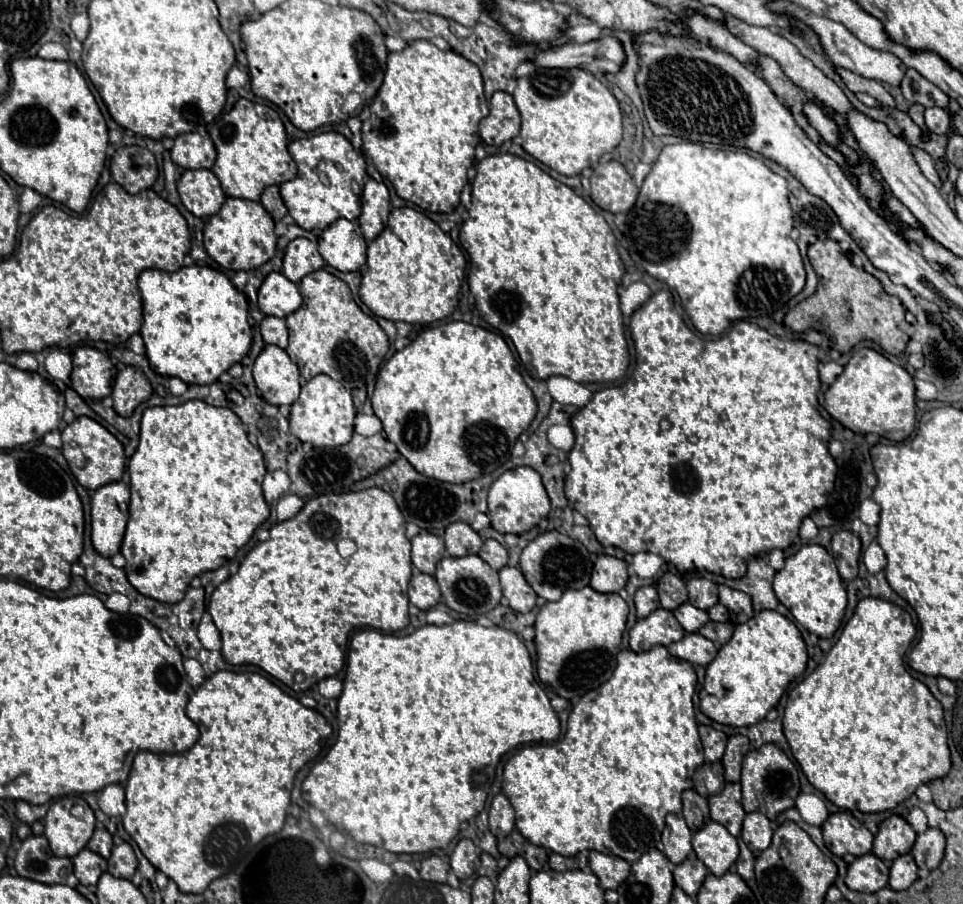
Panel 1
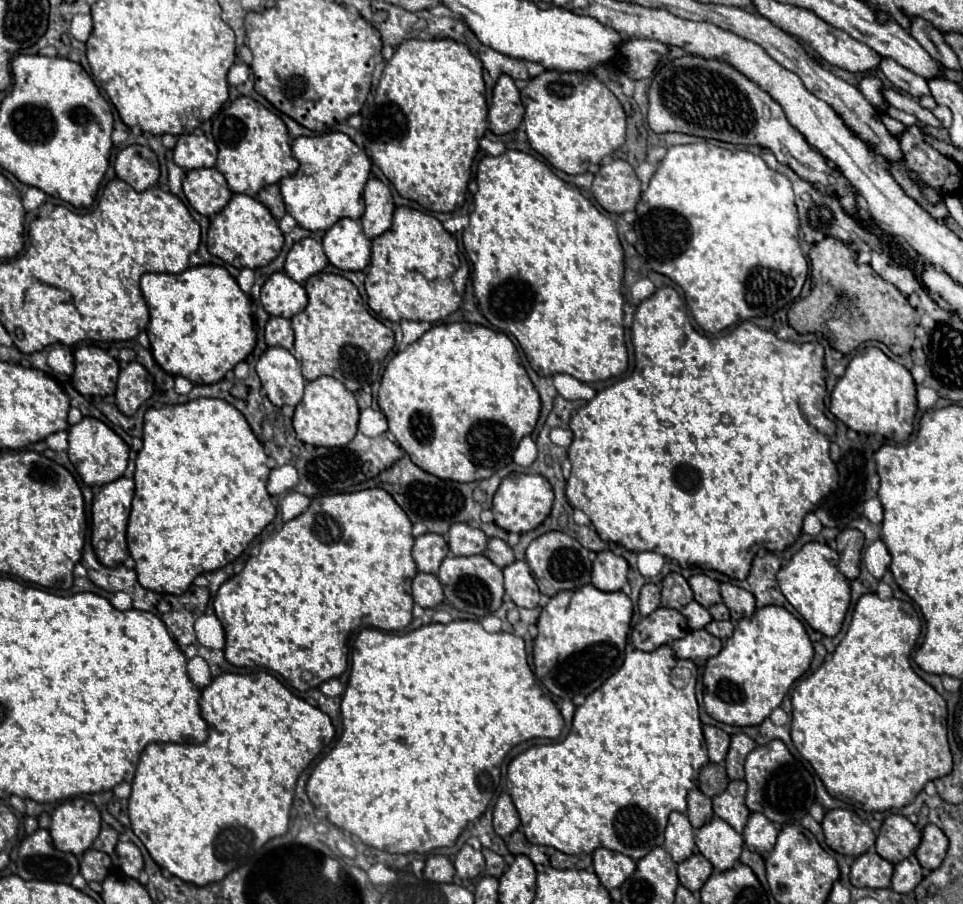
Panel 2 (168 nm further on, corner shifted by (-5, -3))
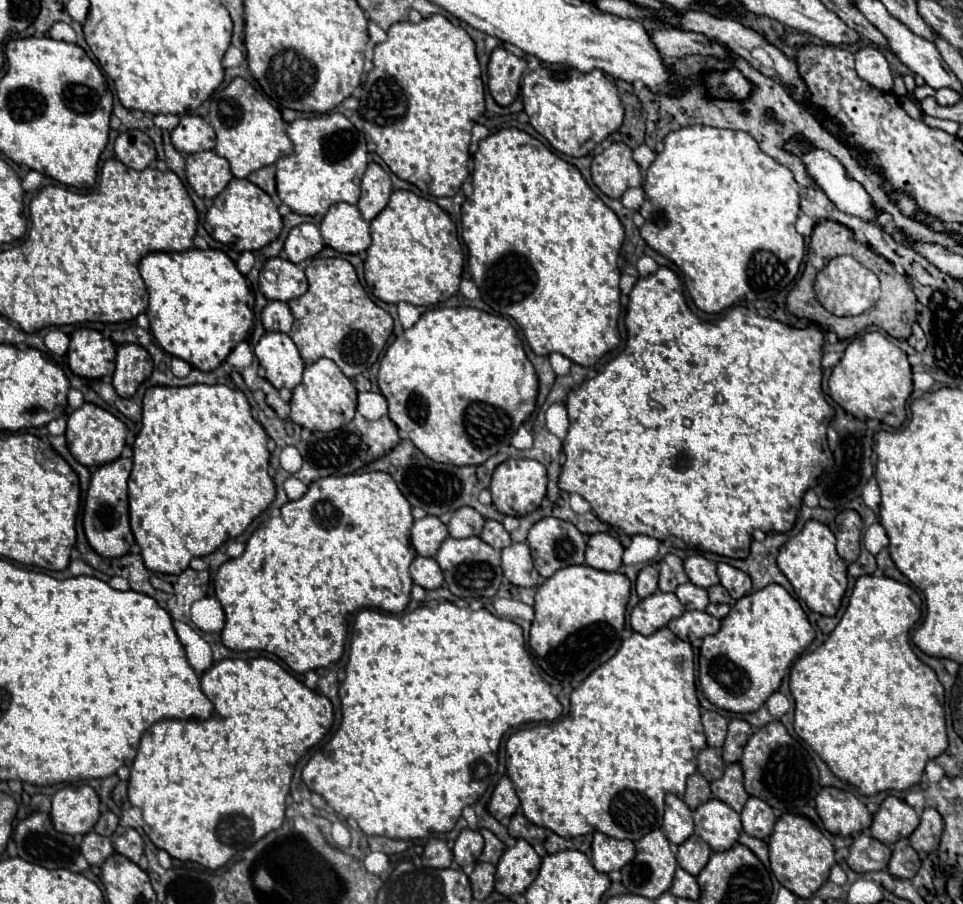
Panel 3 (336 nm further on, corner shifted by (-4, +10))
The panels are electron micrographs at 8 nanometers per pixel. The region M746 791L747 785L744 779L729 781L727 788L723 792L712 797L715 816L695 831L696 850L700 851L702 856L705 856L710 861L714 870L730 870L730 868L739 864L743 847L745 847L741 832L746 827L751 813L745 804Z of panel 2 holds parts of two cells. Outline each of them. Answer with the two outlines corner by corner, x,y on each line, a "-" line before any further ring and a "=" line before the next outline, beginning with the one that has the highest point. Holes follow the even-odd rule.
731,780
727,788
712,797
713,812
718,818
728,822
736,832
743,832
751,811
745,804
746,781
=
715,815
696,829
695,847
710,861
714,870
724,871
739,864
745,842
741,833

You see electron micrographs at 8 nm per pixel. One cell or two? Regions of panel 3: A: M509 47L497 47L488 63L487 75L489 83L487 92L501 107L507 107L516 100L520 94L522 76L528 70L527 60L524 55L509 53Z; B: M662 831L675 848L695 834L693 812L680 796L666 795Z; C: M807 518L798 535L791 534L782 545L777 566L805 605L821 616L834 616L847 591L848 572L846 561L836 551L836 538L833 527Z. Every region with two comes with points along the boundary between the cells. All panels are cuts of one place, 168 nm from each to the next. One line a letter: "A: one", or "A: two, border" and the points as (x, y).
A: one
B: one
C: one

